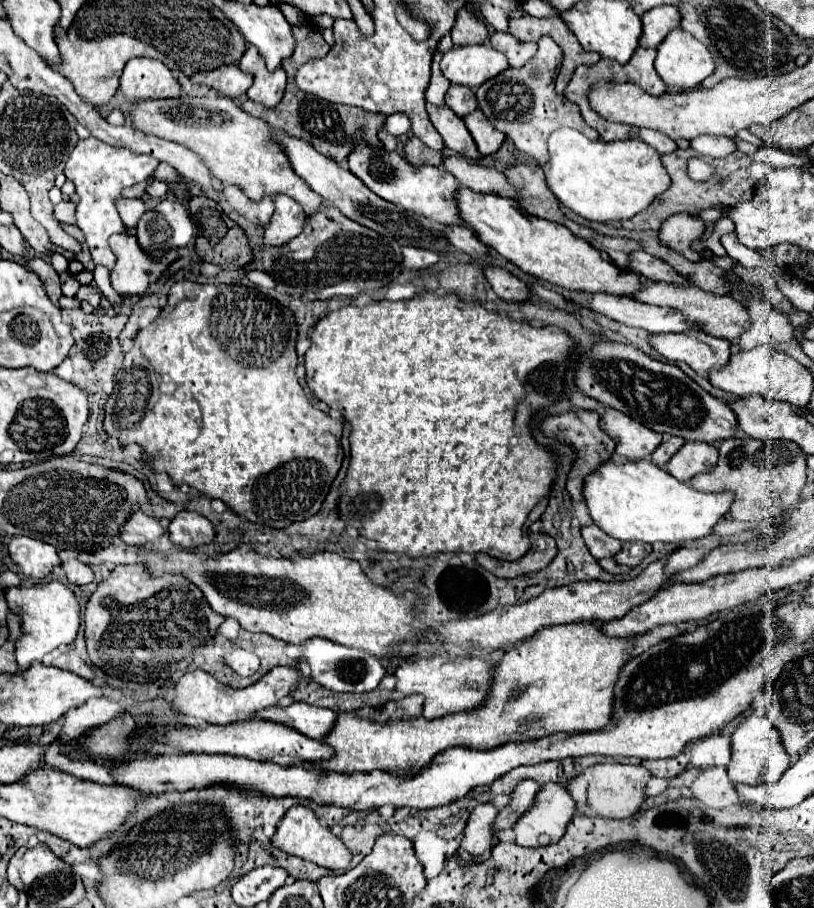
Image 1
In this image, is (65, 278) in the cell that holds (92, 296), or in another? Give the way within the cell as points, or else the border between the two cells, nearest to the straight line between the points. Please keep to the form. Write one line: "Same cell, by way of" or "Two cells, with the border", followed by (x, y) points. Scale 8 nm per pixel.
Two cells, with the border (75, 298), (81, 286)

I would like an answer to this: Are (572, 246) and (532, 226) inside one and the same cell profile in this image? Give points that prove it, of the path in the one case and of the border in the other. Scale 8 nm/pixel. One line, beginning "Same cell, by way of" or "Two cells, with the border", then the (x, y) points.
Same cell, by way of (552, 233)

